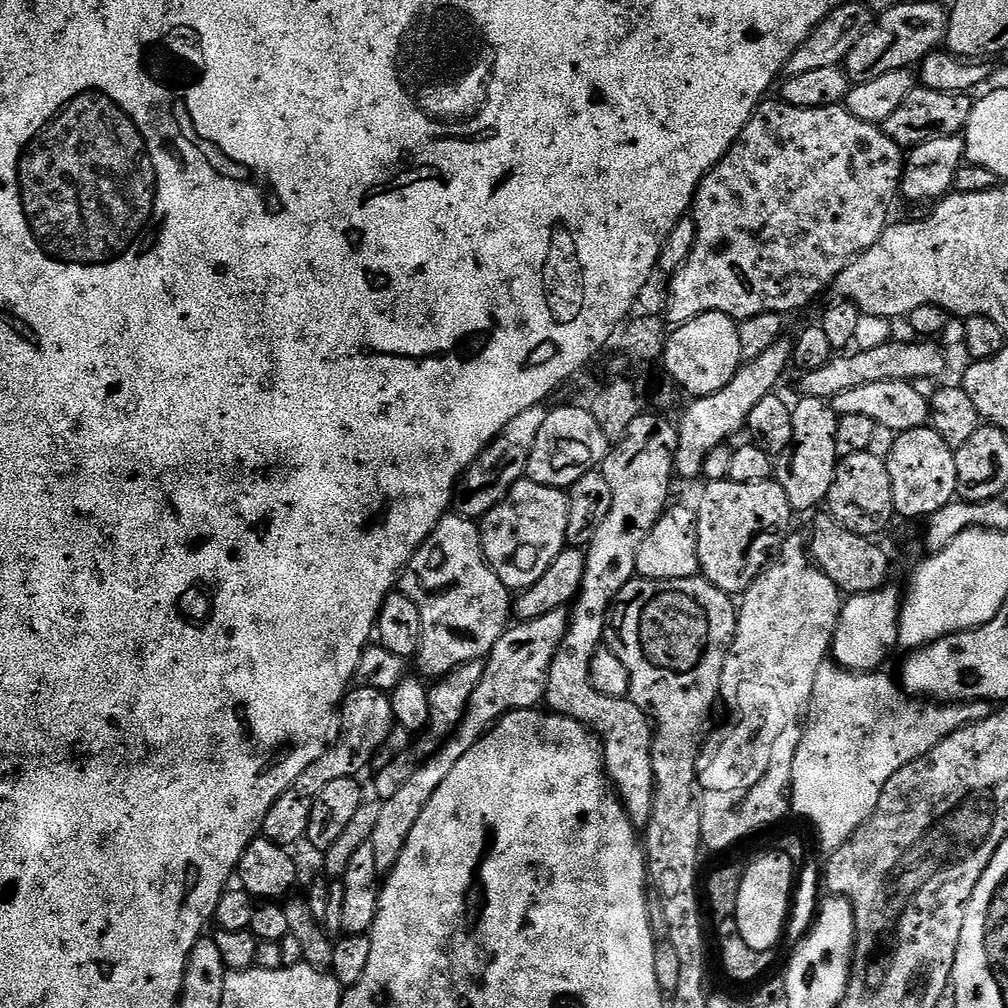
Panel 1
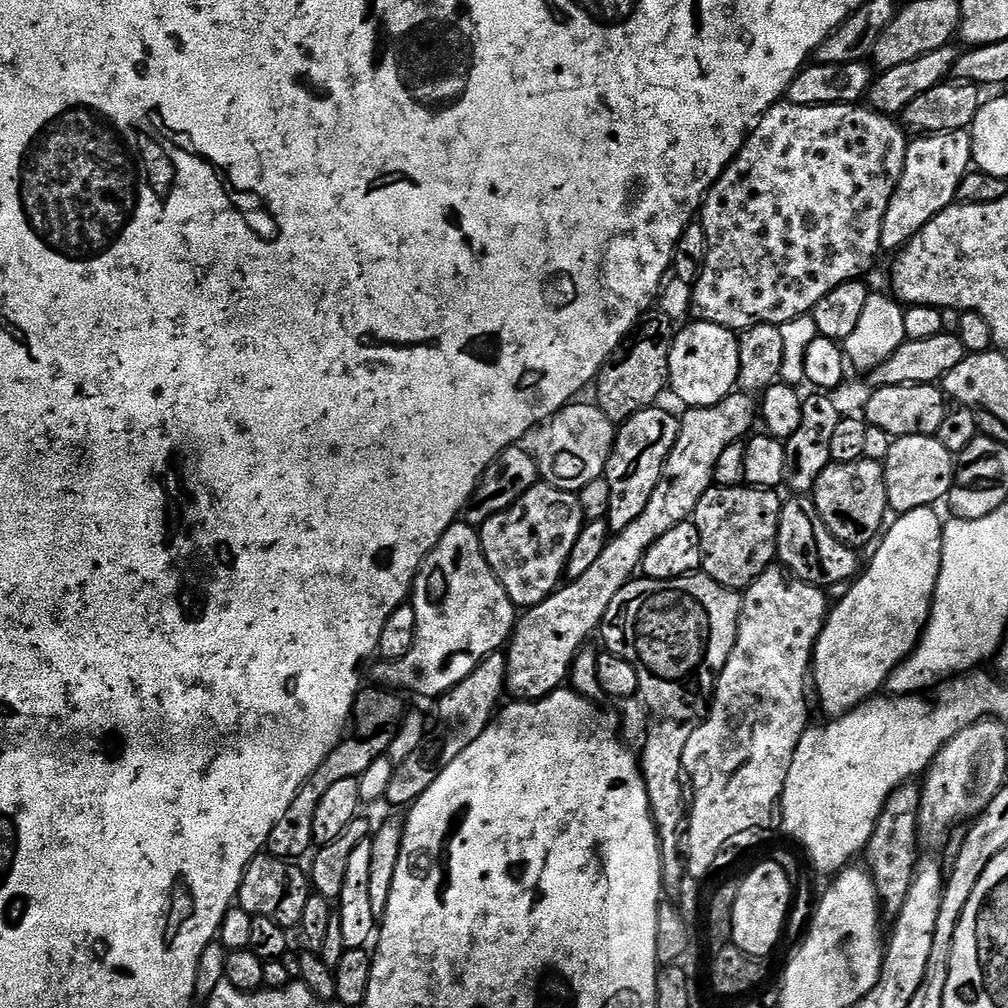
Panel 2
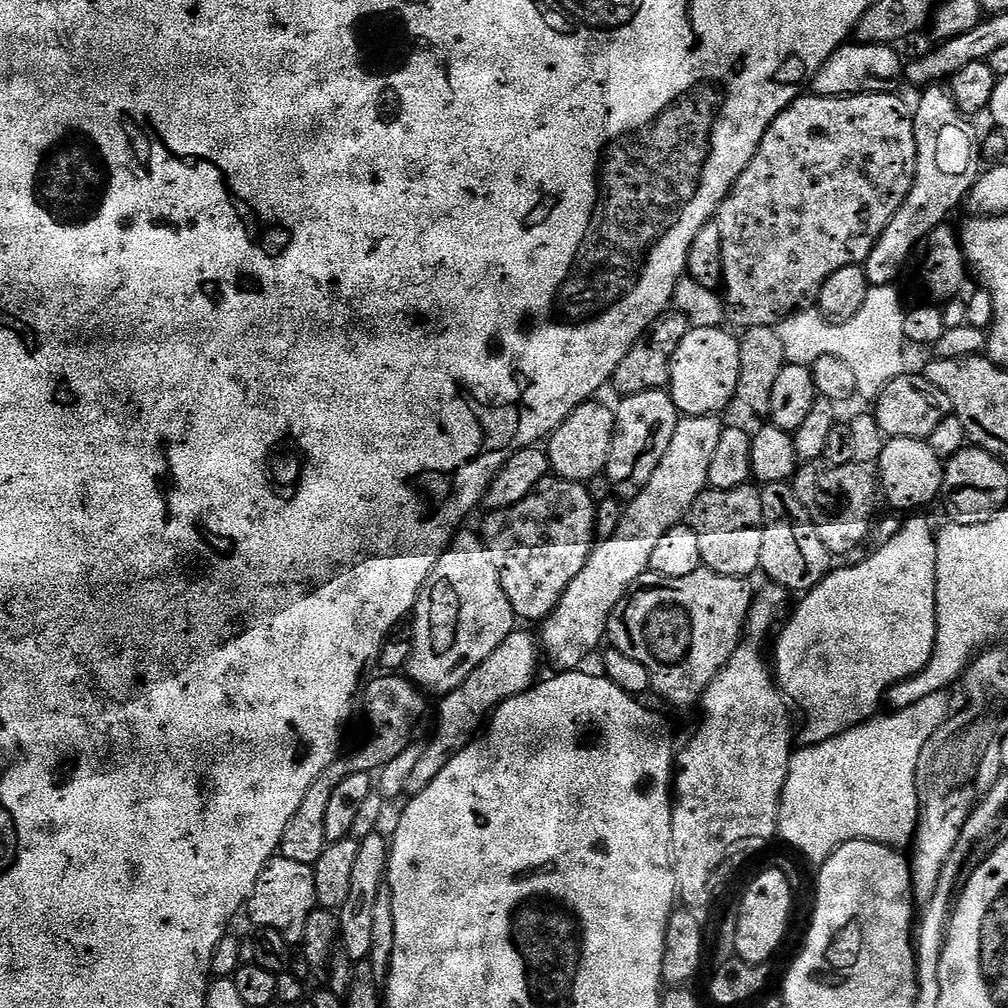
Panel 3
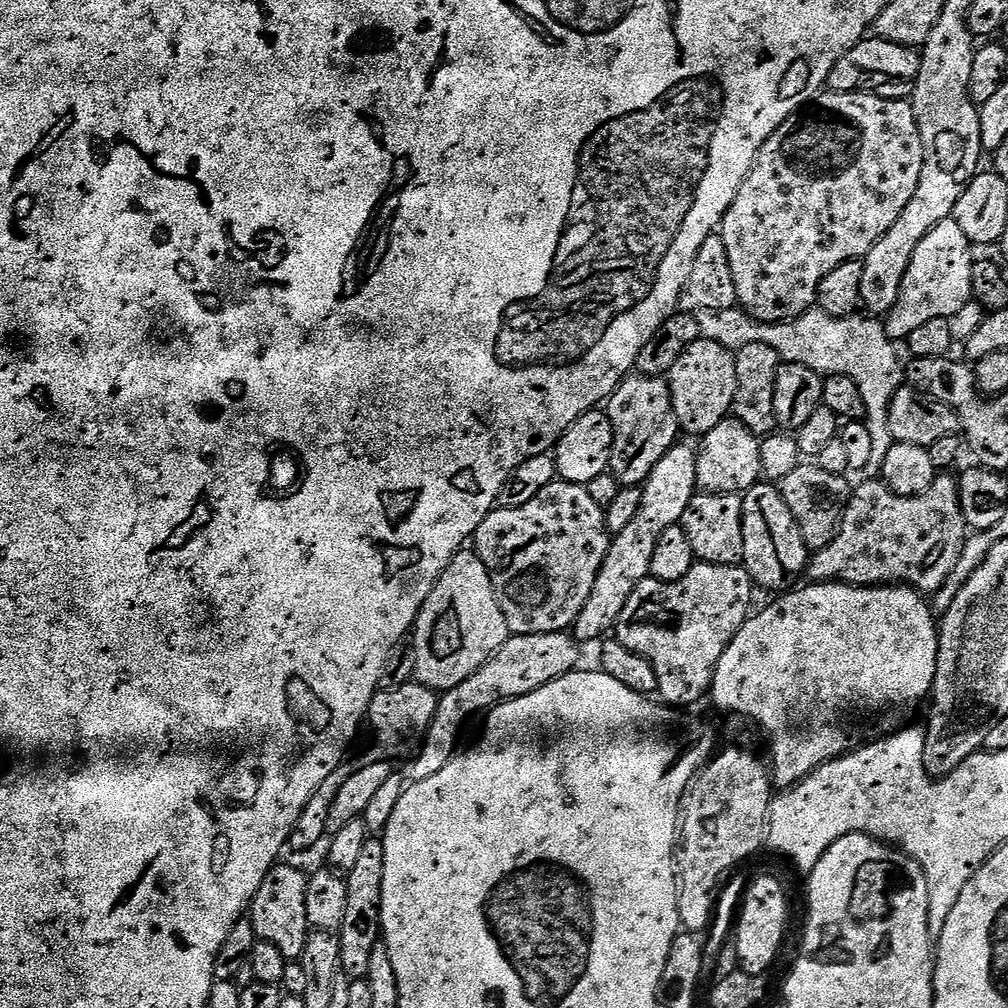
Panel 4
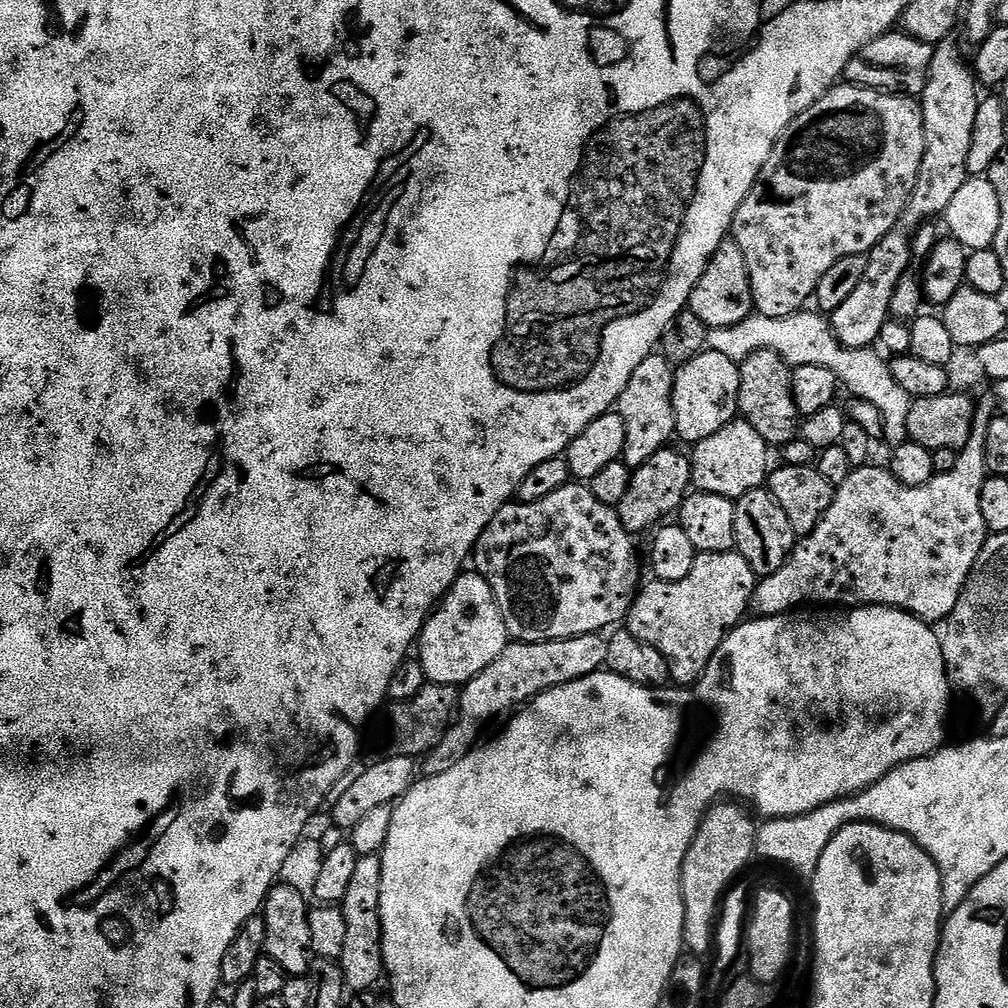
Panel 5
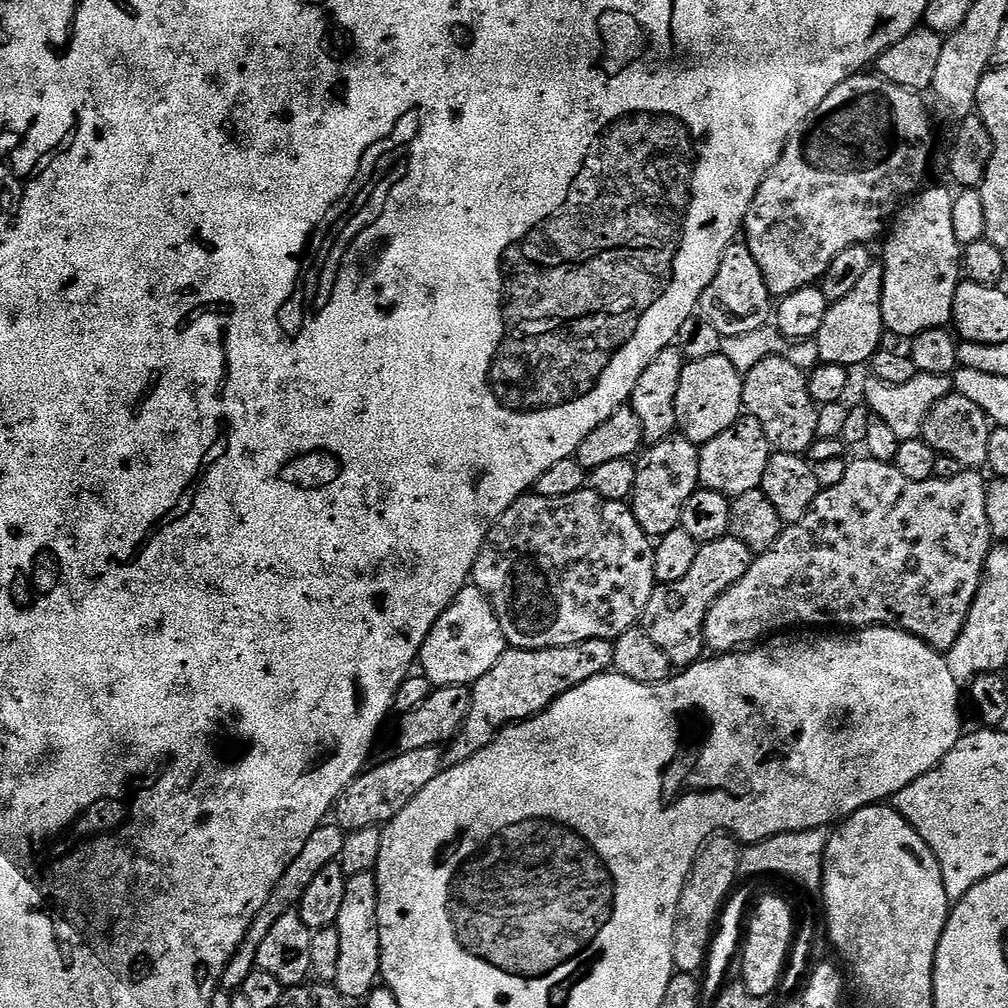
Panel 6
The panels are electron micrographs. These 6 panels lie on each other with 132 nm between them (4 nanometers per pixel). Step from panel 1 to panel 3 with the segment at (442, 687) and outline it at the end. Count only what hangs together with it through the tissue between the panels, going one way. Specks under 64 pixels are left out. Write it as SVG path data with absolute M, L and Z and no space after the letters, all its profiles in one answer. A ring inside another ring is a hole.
M523 630L511 632L482 662L468 675L454 690L443 693L440 705L436 708L436 733L432 741L419 753L415 753L410 762L410 770L406 773L406 789L421 792L438 778L440 771L446 766L448 757L454 752L460 751L465 744L469 743L481 731L482 725L491 717L492 713L499 708L502 702L514 698L518 694L528 691L537 683L536 671L542 665L542 649L537 637Z

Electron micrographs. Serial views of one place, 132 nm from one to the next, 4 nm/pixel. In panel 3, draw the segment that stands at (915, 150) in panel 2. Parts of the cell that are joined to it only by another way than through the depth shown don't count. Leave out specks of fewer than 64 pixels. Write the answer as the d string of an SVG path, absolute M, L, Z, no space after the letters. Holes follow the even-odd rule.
M929 86L923 89L920 105L914 108L914 138L916 139L916 177L912 183L910 194L902 202L898 214L890 218L886 230L878 238L874 250L870 250L868 259L864 261L862 267L864 273L868 275L869 285L880 284L895 285L896 279L900 276L900 271L908 264L908 259L912 256L912 251L916 247L923 245L933 231L948 220L947 216L956 207L963 205L968 198L968 191L972 189L972 184L982 171L980 164L980 154L982 155L982 144L976 141L976 128L973 121L963 115L958 110L958 106L952 100L952 93L944 86Z

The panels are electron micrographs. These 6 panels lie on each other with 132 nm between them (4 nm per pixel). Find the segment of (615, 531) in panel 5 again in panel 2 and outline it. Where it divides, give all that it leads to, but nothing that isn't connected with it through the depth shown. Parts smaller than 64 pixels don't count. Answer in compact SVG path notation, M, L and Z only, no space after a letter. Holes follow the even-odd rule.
M538 482L518 502L514 502L506 510L494 514L494 518L479 525L480 541L486 562L490 570L498 578L506 594L516 605L517 609L527 610L540 604L557 588L561 587L565 579L564 568L568 565L570 550L574 550L574 542L578 542L578 534L585 526L584 511L580 505L579 495L575 492L563 492L554 486Z

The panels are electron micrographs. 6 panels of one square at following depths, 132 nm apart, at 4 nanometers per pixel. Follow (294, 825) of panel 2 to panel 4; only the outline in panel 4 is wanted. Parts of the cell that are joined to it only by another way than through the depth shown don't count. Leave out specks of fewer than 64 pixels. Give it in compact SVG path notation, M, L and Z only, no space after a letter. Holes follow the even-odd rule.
M409 682L406 686L377 691L368 707L366 717L368 745L365 746L364 753L350 767L347 763L340 764L338 770L334 770L334 774L330 774L330 778L326 778L326 782L322 782L322 786L318 786L314 798L310 798L306 810L302 810L302 814L294 826L290 841L291 847L294 846L298 851L304 852L307 848L314 847L323 836L326 836L330 806L333 804L338 790L342 790L346 778L350 778L352 771L357 772L362 770L362 766L370 766L374 762L383 760L397 762L396 760L410 755L415 748L417 751L423 745L428 734L428 727L432 725L432 719L436 713L437 699L437 693L433 689L419 682Z

